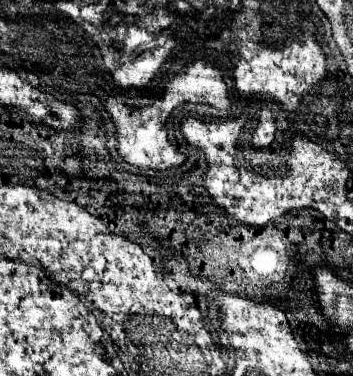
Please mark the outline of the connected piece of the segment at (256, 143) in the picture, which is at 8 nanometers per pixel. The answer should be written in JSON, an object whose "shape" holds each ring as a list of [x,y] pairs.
{"shape":[[[265,106],[260,111],[260,121],[257,134],[253,134],[251,139],[251,144],[256,148],[271,145],[271,141],[275,139],[275,116]]]}

